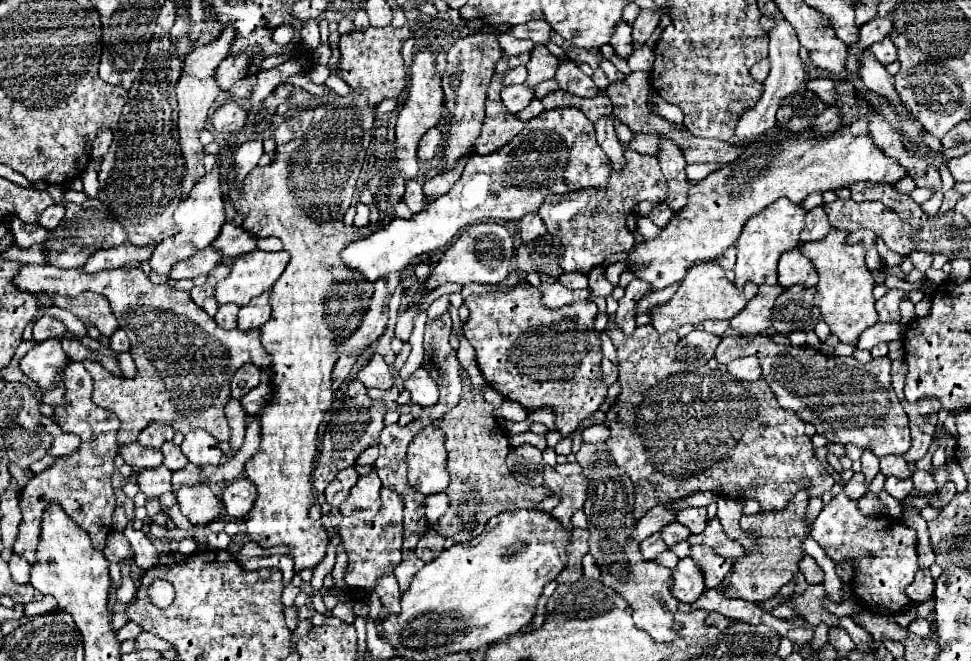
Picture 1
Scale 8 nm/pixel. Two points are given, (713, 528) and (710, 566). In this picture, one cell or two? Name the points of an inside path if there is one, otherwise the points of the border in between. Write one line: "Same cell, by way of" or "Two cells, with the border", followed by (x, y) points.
Two cells, with the border (691, 545), (706, 545), (707, 547), (713, 549), (713, 551), (715, 553), (718, 553), (721, 557), (734, 560)

